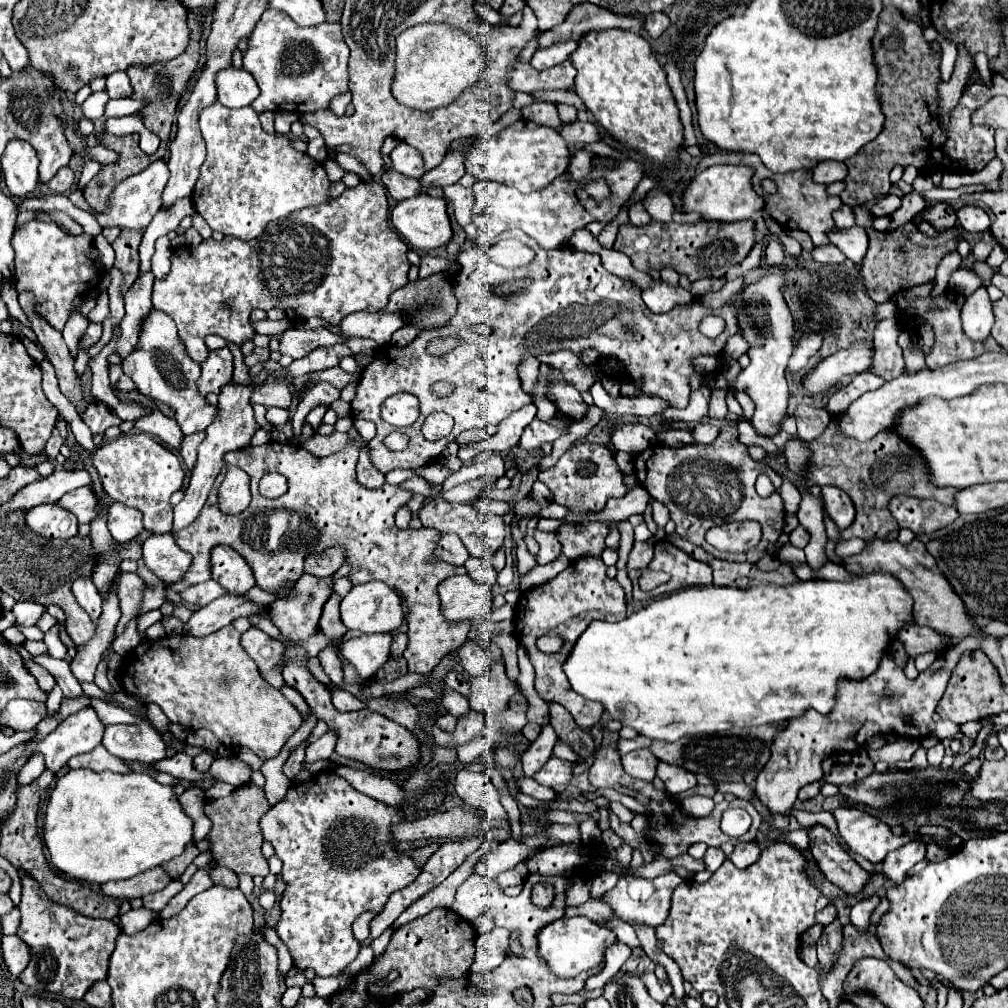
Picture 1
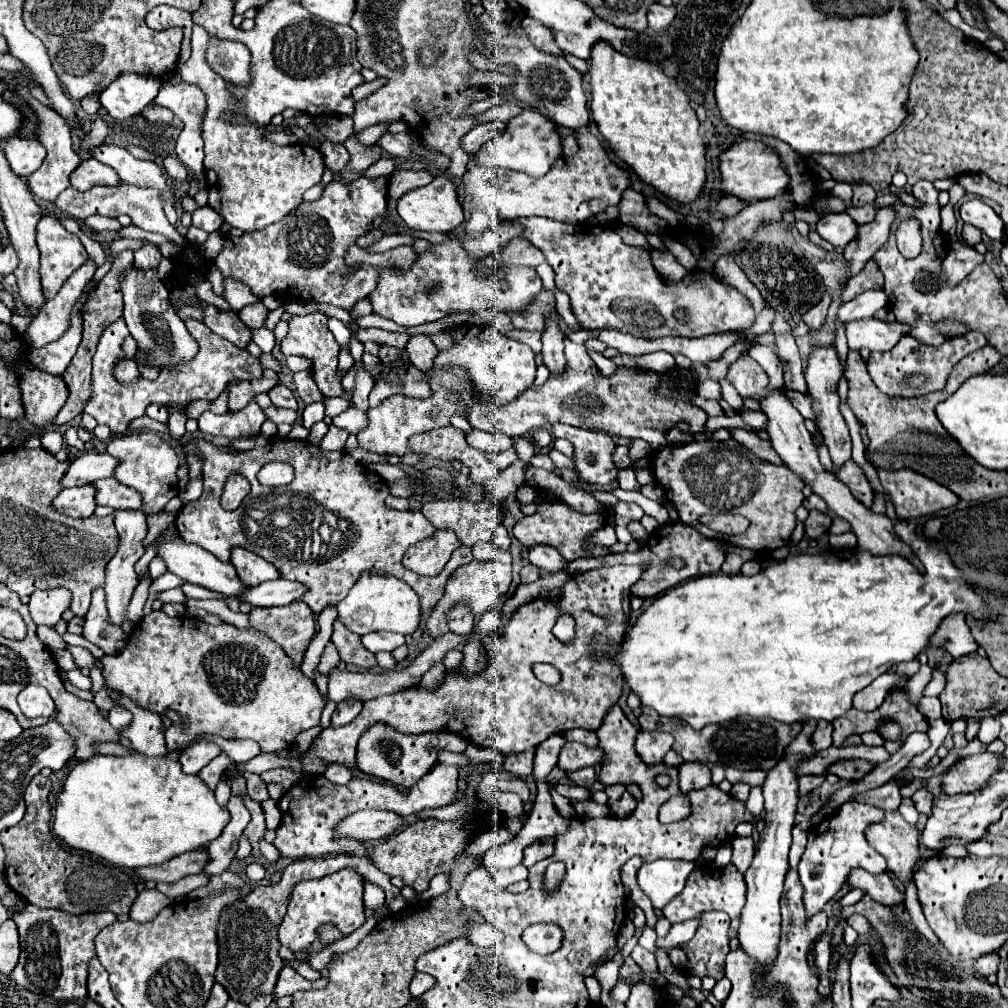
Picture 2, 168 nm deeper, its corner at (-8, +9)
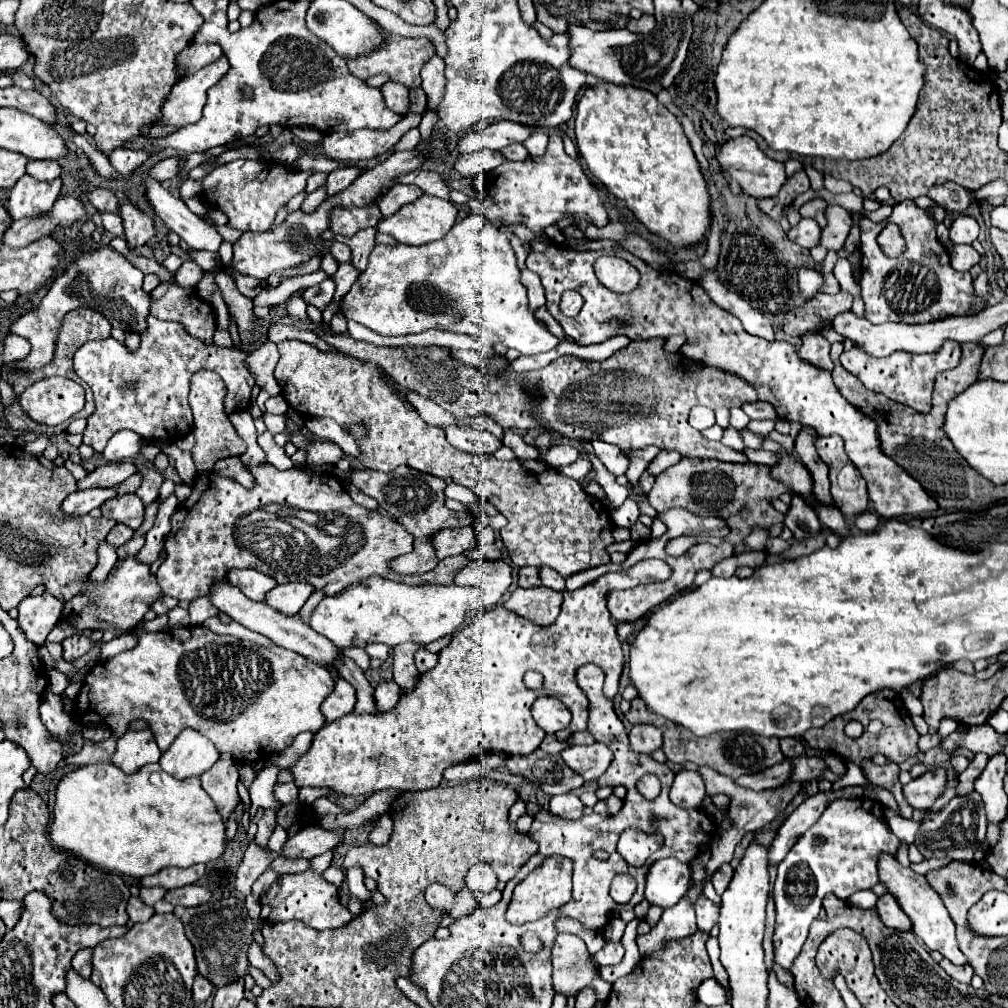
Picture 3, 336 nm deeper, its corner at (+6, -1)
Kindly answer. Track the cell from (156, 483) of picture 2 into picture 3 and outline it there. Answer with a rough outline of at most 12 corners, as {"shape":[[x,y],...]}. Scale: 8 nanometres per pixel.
{"shape":[[138,464],[144,482],[136,490],[144,504],[158,498],[164,478],[152,466]]}

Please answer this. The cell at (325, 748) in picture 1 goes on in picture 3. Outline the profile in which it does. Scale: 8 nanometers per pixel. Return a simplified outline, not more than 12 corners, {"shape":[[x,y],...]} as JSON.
{"shape":[[338,678],[332,694],[322,704],[326,722],[350,714],[356,690]]}

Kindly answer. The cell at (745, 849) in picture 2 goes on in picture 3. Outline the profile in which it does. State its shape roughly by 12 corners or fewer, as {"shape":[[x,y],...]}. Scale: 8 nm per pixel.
{"shape":[[724,864],[712,876],[712,886],[718,894],[732,880],[732,866]]}

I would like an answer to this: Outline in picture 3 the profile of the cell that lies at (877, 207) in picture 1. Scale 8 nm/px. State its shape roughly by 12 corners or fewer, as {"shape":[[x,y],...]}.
{"shape":[[828,206],[820,246],[838,252],[852,218],[842,206]]}

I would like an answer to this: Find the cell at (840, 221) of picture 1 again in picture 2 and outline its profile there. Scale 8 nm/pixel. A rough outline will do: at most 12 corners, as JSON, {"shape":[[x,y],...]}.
{"shape":[[836,184],[832,194],[846,204],[852,204],[852,186]]}

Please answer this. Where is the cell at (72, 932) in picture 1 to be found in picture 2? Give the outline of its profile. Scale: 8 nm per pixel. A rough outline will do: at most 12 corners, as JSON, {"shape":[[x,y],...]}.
{"shape":[[112,912],[14,914],[12,980],[54,1000],[88,996],[94,938]]}

